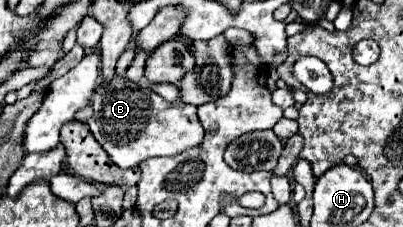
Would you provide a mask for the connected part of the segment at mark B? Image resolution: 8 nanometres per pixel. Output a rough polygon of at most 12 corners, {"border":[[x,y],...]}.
{"border":[[121,76],[87,126],[119,168],[205,136],[197,106]]}

